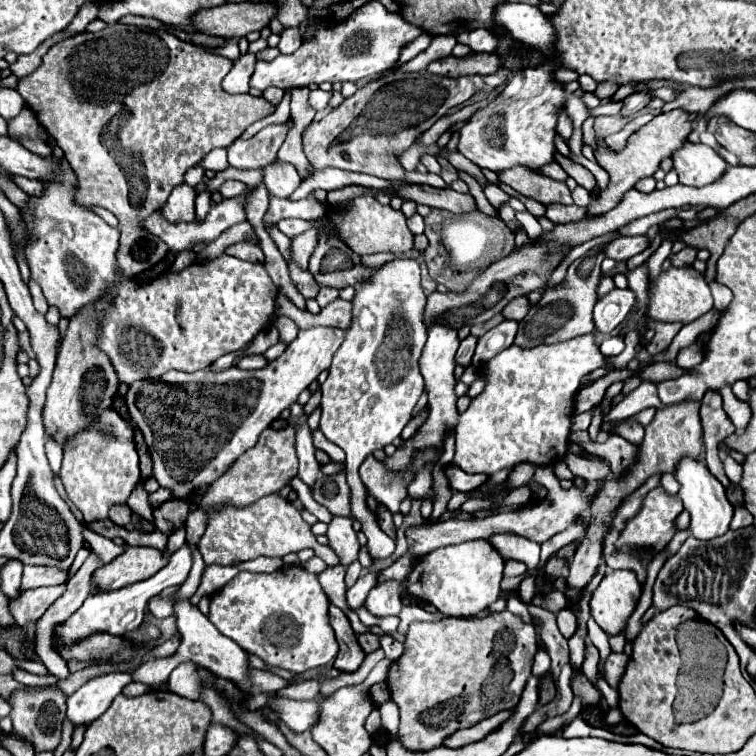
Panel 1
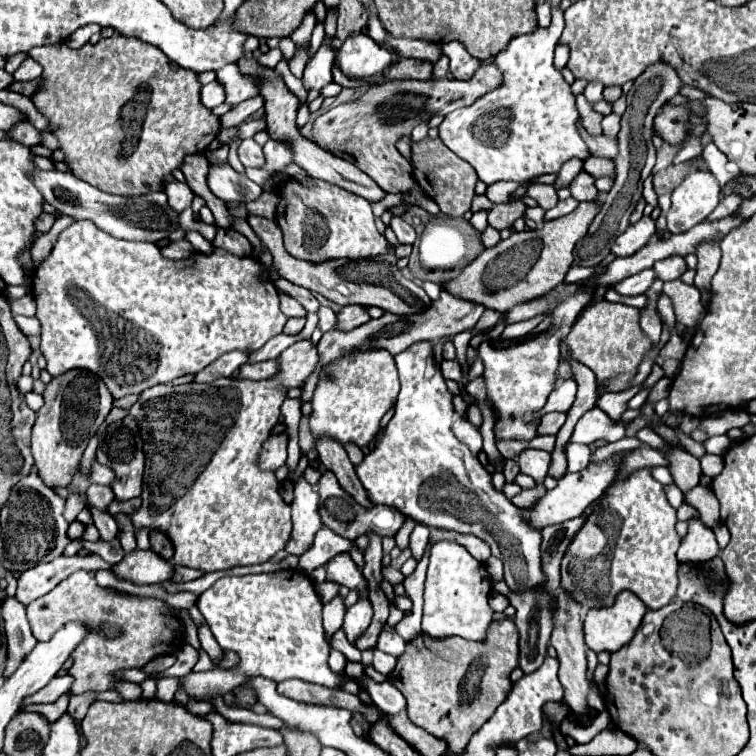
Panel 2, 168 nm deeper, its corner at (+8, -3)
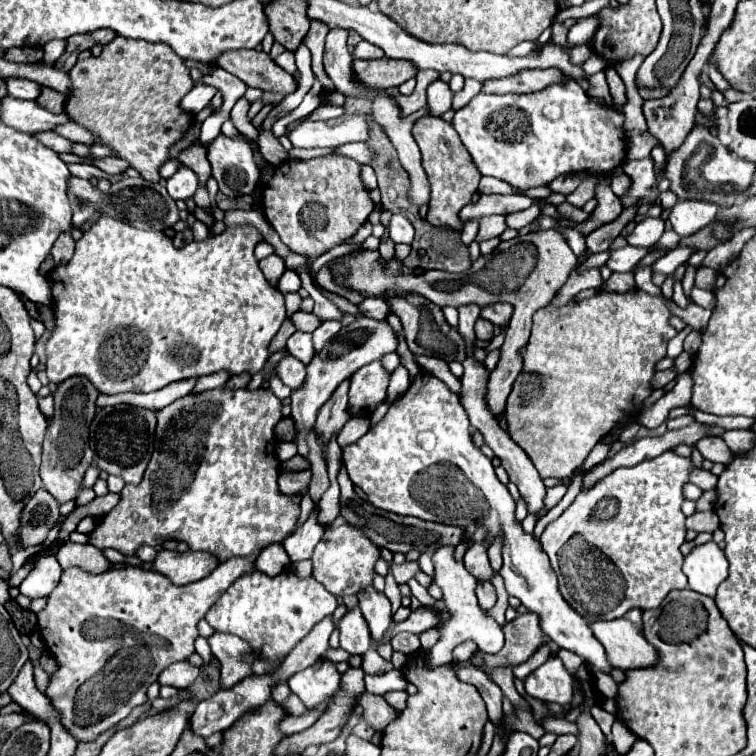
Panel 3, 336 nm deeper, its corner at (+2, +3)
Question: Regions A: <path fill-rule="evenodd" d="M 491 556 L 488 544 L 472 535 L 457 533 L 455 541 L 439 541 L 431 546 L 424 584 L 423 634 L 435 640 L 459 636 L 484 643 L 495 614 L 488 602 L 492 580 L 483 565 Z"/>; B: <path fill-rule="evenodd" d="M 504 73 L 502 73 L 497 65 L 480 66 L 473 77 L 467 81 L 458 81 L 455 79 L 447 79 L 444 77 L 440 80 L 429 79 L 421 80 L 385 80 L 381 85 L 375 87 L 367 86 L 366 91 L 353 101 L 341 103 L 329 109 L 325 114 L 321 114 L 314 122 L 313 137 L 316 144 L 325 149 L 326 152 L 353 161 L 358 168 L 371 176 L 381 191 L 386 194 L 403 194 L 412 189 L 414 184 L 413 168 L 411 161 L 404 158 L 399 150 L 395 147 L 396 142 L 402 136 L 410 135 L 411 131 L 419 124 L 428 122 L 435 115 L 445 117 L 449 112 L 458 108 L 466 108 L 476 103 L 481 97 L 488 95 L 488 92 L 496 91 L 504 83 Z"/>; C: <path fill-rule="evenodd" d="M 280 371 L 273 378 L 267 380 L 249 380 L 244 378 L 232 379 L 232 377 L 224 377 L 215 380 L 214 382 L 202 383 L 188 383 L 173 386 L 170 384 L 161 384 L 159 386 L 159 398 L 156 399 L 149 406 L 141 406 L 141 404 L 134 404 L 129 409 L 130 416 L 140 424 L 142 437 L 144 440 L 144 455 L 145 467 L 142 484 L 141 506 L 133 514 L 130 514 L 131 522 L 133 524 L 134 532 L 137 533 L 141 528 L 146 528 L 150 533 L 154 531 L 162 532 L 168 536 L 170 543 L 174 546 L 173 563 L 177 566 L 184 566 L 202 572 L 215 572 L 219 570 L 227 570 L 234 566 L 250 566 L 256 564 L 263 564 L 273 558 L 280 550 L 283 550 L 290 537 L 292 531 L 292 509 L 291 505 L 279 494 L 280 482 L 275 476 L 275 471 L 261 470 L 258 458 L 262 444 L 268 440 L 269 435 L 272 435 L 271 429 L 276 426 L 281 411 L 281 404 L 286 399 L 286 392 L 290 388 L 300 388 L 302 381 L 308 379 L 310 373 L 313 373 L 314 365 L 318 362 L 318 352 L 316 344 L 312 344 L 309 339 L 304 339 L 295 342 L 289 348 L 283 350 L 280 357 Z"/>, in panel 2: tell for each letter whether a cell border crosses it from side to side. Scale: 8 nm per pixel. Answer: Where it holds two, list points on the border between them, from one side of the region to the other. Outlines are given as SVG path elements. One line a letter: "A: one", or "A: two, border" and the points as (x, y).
A: two, border (457, 540), (462, 547), (482, 563)
B: one
C: one

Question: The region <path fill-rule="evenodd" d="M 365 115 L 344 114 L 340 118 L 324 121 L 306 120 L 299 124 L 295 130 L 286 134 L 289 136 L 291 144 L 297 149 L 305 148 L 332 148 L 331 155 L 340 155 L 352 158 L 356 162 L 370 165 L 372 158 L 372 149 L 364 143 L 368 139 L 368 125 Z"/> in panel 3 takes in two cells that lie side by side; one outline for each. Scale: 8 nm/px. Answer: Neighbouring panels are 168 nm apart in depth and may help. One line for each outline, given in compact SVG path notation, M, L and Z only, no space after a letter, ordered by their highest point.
M344 114L332 120L306 120L286 135L297 149L334 148L346 143L364 143L369 136L365 119L365 115Z
M346 143L332 149L331 155L346 156L367 165L370 165L370 159L373 155L372 149L367 147L365 143Z

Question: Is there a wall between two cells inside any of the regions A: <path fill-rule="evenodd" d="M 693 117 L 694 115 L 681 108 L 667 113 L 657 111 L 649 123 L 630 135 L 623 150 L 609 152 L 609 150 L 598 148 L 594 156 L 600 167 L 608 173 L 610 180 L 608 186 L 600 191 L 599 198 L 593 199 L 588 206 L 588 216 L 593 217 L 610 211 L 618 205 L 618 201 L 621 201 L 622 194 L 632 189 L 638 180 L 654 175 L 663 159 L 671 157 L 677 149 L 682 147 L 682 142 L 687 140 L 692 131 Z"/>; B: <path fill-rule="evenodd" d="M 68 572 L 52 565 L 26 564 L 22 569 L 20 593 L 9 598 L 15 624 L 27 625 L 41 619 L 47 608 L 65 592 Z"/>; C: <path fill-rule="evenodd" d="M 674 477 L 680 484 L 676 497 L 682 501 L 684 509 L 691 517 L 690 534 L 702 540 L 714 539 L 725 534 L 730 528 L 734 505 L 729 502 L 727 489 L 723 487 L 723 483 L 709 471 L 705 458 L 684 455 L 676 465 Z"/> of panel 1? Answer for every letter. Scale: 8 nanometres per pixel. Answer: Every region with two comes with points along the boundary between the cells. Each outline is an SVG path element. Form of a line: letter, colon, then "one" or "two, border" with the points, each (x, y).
A: one
B: two, border (63, 584), (43, 585), (20, 590)
C: one

